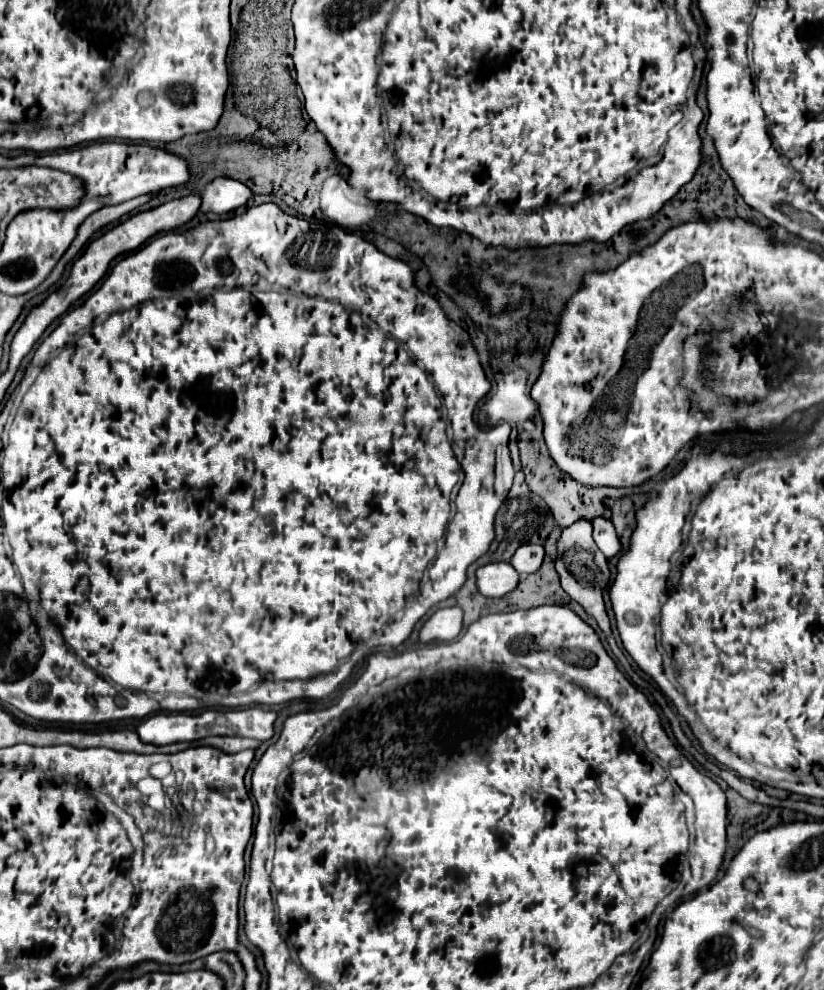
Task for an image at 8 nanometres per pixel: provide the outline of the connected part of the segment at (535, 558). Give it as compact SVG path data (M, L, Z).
M523 544L515 550L515 554L511 556L511 566L519 572L519 574L531 574L535 570L539 570L541 562L543 562L545 550L543 546L533 546L533 544Z

